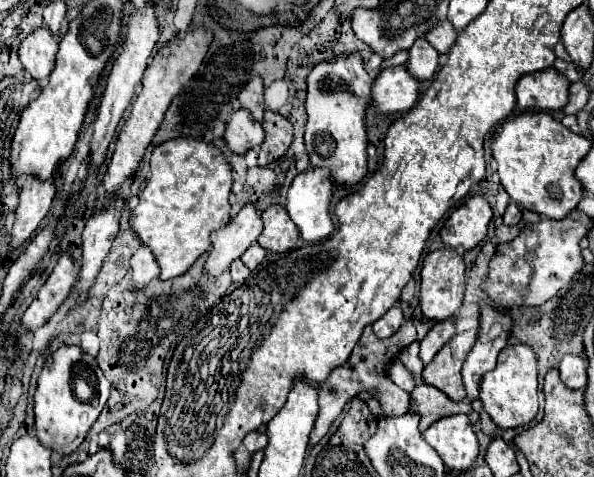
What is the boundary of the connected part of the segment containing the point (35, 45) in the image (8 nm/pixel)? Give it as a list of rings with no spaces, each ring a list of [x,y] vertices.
[[[43,26],[33,30],[27,38],[23,38],[19,46],[19,58],[23,68],[39,82],[45,82],[55,66],[57,42],[51,32]]]

